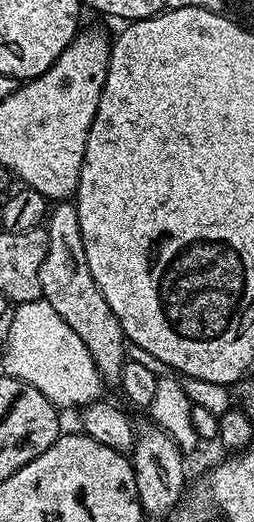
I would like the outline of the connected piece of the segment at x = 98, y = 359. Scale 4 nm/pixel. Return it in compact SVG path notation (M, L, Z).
M57 202L48 212L46 230L48 248L40 270L43 302L54 305L54 313L58 313L58 317L62 317L62 321L82 337L86 349L90 349L90 357L94 357L101 379L119 380L126 362L124 330L118 317L114 317L114 309L106 305L106 297L102 297L90 273L90 265L86 265L86 249L82 245L75 202Z

